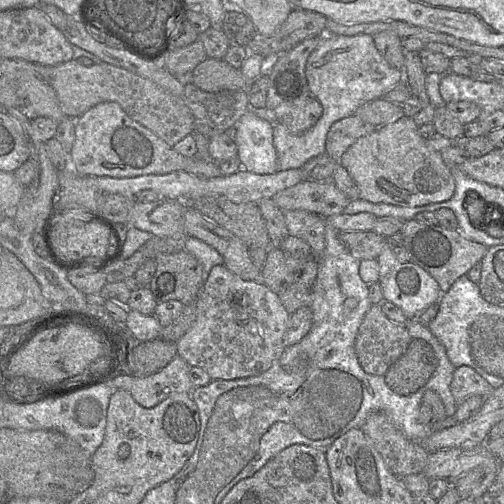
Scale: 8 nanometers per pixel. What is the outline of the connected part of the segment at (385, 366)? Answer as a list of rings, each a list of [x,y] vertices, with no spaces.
[[[372,305],[359,326],[355,350],[363,370],[372,375],[384,376],[388,369],[403,355],[412,341],[404,324],[390,321],[382,311],[382,305]]]

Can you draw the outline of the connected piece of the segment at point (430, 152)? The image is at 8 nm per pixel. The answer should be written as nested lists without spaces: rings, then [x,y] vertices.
[[[402,116],[360,137],[346,150],[340,164],[355,181],[360,199],[416,207],[448,201],[453,196],[455,181],[450,167],[420,136],[418,127],[412,117]]]

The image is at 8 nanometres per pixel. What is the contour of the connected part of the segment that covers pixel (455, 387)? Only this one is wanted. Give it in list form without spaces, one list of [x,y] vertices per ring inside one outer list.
[[[469,366],[457,367],[451,382],[451,393],[457,405],[467,398],[480,395],[489,396],[494,387],[491,386],[482,376]]]

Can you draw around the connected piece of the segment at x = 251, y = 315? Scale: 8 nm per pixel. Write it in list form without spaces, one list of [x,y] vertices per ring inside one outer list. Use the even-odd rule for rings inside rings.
[[[224,264],[214,266],[206,280],[196,304],[196,318],[191,328],[177,341],[177,356],[190,367],[202,368],[211,380],[236,380],[258,376],[267,371],[285,350],[285,334],[289,314],[279,297],[263,282],[245,281],[229,271]],[[243,292],[249,297],[249,304],[241,307],[233,302],[233,295]]]

